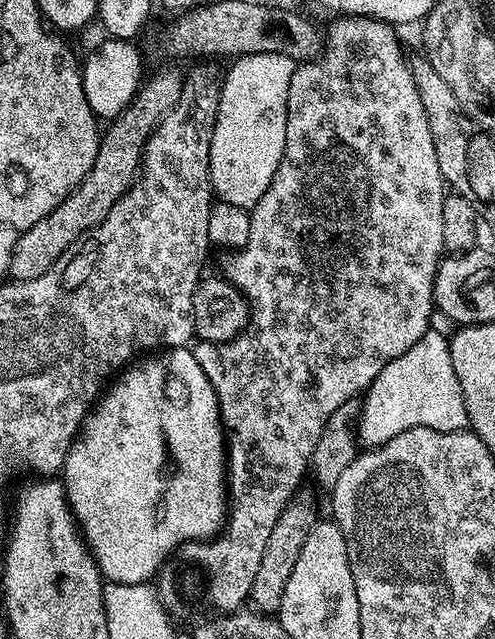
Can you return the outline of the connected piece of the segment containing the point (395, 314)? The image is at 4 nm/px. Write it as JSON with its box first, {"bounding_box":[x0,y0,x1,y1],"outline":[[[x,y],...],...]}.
{"bounding_box":[156,16,448,616],"outline":[[[338,16],[333,19],[334,22],[330,27],[324,30],[324,45],[322,53],[319,57],[311,58],[309,62],[297,63],[292,72],[292,80],[288,84],[288,104],[286,105],[286,139],[284,140],[284,152],[280,164],[274,173],[272,184],[268,188],[268,192],[264,192],[264,196],[260,196],[260,200],[249,211],[250,215],[250,231],[248,238],[245,240],[243,248],[239,254],[230,254],[222,262],[221,273],[240,291],[246,298],[246,302],[250,306],[250,323],[246,329],[242,331],[238,337],[233,338],[230,342],[204,342],[199,341],[193,347],[196,360],[200,364],[200,368],[204,368],[204,376],[208,376],[208,380],[212,384],[212,388],[218,397],[218,407],[222,413],[222,424],[225,433],[228,435],[228,517],[224,529],[217,536],[200,542],[185,542],[182,546],[177,546],[173,554],[167,558],[164,565],[158,569],[156,575],[156,589],[158,598],[162,601],[163,606],[171,615],[177,616],[185,606],[211,606],[214,612],[233,612],[243,605],[249,599],[250,589],[252,588],[252,580],[256,580],[256,571],[260,569],[260,560],[264,556],[264,548],[268,545],[268,536],[272,536],[272,528],[276,528],[276,524],[280,520],[280,516],[284,513],[287,506],[290,505],[294,494],[298,490],[298,485],[302,482],[302,477],[307,477],[308,471],[311,469],[311,458],[313,449],[316,448],[316,442],[320,440],[321,433],[324,432],[324,426],[328,422],[328,418],[332,416],[336,408],[340,404],[344,404],[348,400],[359,397],[363,392],[369,390],[370,385],[376,380],[376,376],[380,376],[380,372],[384,372],[384,368],[388,364],[392,364],[392,360],[396,360],[396,356],[404,356],[404,352],[408,352],[408,348],[412,348],[412,344],[416,344],[416,340],[420,340],[426,335],[427,330],[431,329],[432,322],[430,317],[435,317],[436,307],[434,305],[434,281],[436,280],[436,272],[438,265],[441,264],[446,245],[444,244],[444,200],[446,199],[448,190],[444,185],[441,176],[440,167],[436,158],[436,147],[433,143],[432,129],[428,124],[428,116],[425,115],[424,105],[421,103],[420,94],[416,86],[416,81],[413,80],[413,74],[410,71],[408,54],[402,51],[402,46],[398,43],[398,34],[393,25],[389,22],[381,22],[375,18],[359,18],[357,16]]]}

